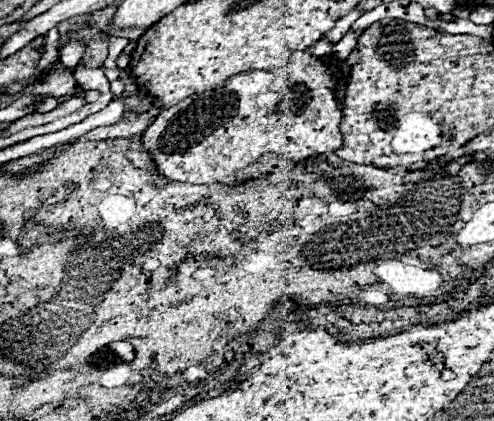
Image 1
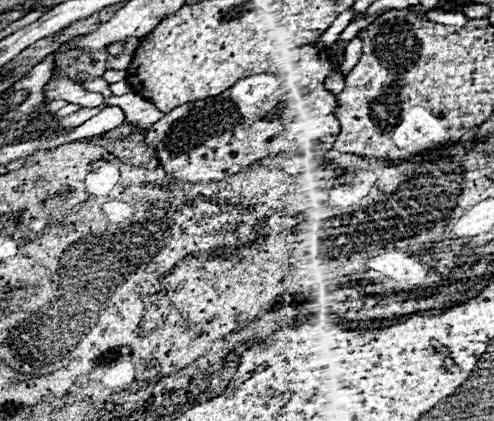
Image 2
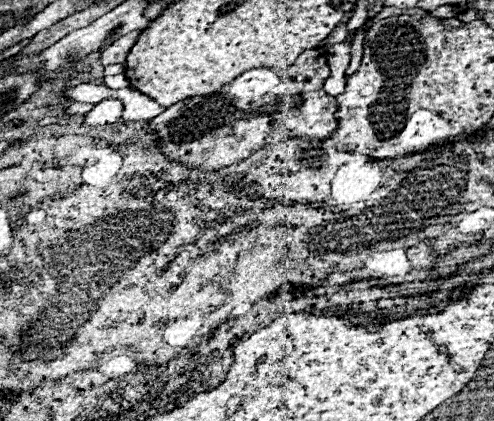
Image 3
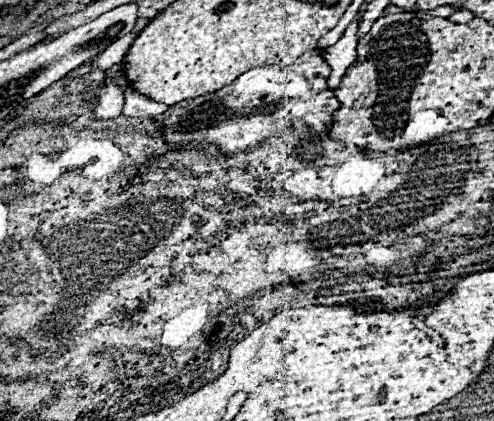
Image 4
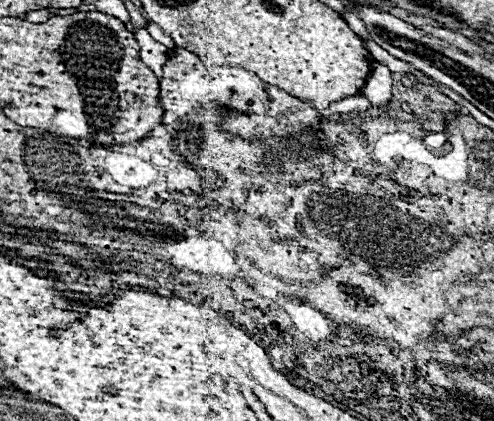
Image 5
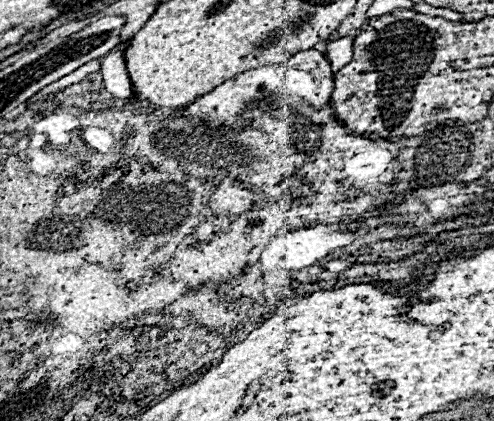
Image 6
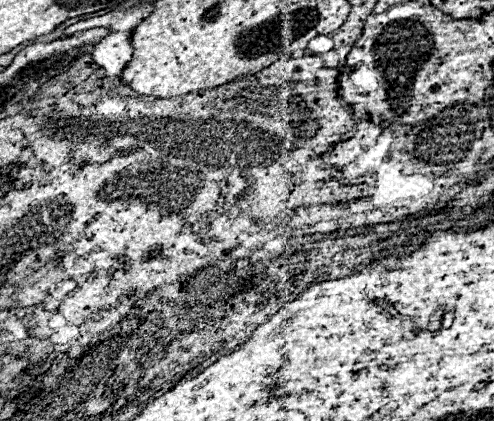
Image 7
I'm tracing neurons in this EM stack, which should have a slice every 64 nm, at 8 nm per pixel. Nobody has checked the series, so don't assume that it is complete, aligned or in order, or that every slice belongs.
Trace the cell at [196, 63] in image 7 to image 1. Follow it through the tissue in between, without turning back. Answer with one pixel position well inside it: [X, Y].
[257, 22]

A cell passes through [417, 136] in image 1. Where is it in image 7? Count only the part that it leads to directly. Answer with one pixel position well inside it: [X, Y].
[414, 62]

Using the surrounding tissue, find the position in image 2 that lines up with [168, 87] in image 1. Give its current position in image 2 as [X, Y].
[169, 92]

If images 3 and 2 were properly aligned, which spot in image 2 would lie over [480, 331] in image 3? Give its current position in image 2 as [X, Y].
[479, 326]

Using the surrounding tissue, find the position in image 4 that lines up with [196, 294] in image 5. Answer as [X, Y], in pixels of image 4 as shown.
[297, 294]

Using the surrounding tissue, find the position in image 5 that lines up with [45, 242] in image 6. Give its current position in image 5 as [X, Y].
[448, 242]

